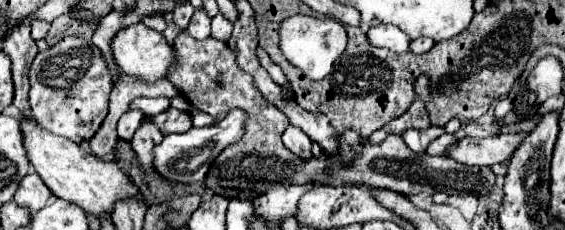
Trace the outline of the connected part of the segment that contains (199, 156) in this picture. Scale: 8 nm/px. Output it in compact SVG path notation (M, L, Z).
M236 108L236 110L228 112L226 118L222 118L220 122L216 122L212 126L190 128L184 134L164 136L164 140L156 146L156 170L172 182L190 182L190 184L202 182L210 164L220 156L220 152L226 146L240 142L242 134L246 132L246 118L248 118L248 114L244 114L242 108Z

